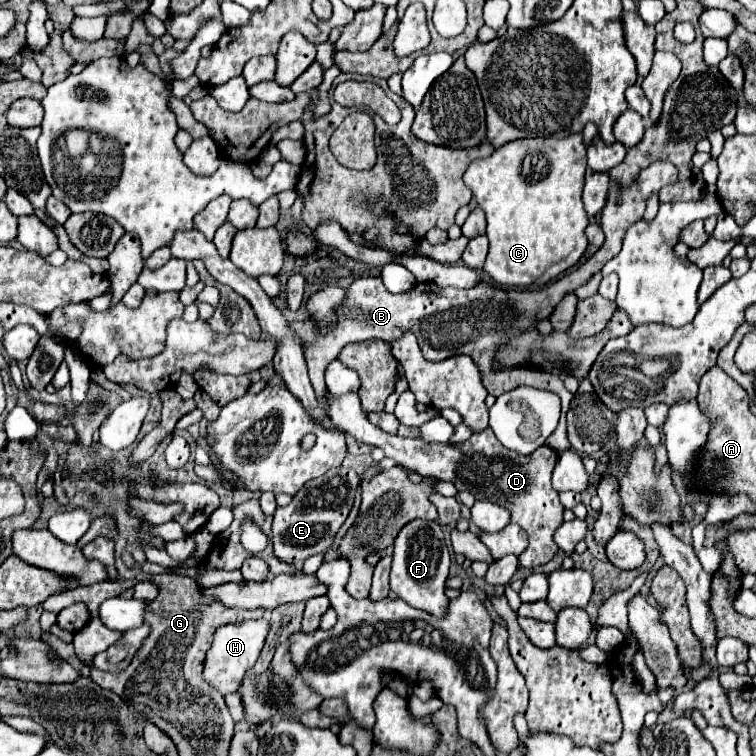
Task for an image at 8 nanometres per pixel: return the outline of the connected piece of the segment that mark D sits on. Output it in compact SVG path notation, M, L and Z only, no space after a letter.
M356 393L330 397L330 421L334 427L344 429L356 441L380 447L386 457L394 459L398 465L416 471L420 475L430 475L440 481L450 481L458 491L470 491L478 501L490 501L506 507L510 511L510 521L518 523L528 533L528 547L518 557L522 567L540 567L548 563L558 545L554 543L554 531L564 523L564 505L558 499L558 491L550 485L558 453L548 445L538 447L532 455L520 455L506 449L494 435L490 427L474 433L464 443L426 443L422 437L398 437L382 431L366 419Z

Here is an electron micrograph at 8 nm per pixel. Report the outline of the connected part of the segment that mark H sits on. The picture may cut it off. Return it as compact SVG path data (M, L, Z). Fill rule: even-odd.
M260 619L260 621L242 621L242 623L228 623L216 629L214 633L214 643L206 653L206 661L204 661L204 669L202 669L202 679L218 689L222 695L228 693L236 693L244 675L248 673L248 669L254 667L262 647L264 647L264 639L268 635L268 619Z

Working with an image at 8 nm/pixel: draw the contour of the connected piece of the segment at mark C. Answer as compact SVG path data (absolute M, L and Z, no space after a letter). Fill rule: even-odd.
M582 133L568 135L564 139L514 139L498 147L490 157L476 159L464 173L464 183L472 189L478 207L486 213L490 239L490 253L484 263L484 271L502 285L514 287L542 287L574 267L588 247L584 229L588 225L586 211L582 207L582 187L586 171L586 145Z

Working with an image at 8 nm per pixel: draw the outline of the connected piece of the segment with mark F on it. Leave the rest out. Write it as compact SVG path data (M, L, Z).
M414 519L406 523L394 539L390 589L416 609L424 609L436 617L444 615L448 607L448 597L444 595L444 585L448 579L450 555L444 541L444 533L438 521Z

